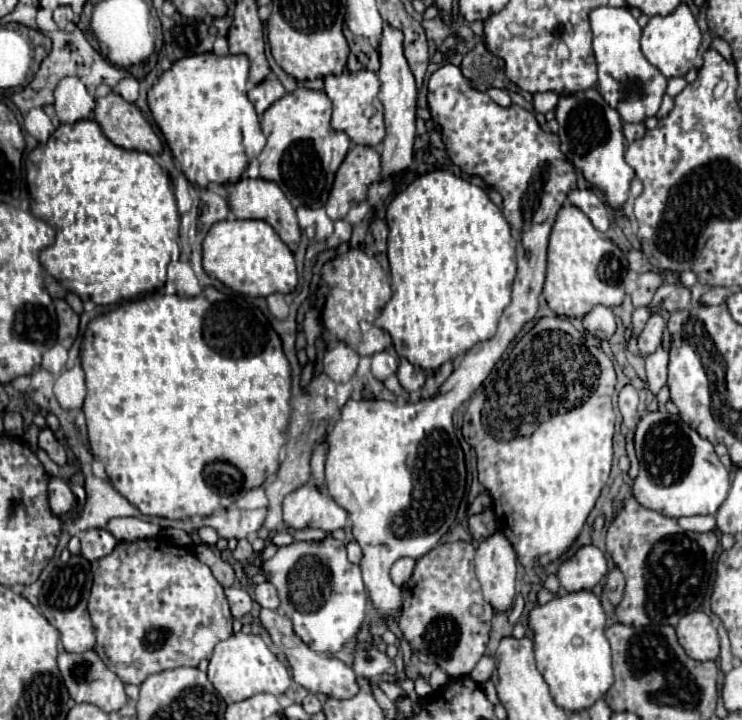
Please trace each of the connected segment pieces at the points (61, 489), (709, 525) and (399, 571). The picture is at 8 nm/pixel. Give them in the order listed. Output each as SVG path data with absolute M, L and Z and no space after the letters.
M50 478L48 482L48 502L54 516L64 516L74 508L74 494L62 478Z
M690 516L680 518L678 524L688 532L712 532L716 530L716 518L714 516Z
M400 558L394 562L392 570L390 570L390 578L396 586L404 586L408 582L408 578L412 576L412 570L414 570L414 564L416 560L414 558Z

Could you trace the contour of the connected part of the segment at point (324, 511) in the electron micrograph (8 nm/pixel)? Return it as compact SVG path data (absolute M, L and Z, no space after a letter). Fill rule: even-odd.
M306 484L284 498L284 526L288 528L318 528L332 532L346 526L348 514L326 492L318 492Z

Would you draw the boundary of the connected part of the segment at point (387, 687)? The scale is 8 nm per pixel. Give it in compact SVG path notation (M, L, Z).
M381 681L379 686L387 695L387 697L392 701L394 701L399 696L408 696L408 694L406 694L406 692L404 692L404 690L398 684Z

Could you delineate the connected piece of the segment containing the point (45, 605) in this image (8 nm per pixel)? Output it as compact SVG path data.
M72 556L64 566L56 568L42 586L40 610L46 616L46 620L54 628L58 628L60 640L62 640L62 646L66 652L80 654L80 652L92 650L92 646L96 642L92 624L90 624L90 616L86 612L90 586L92 586L92 572L90 572L90 562L84 560L84 556Z

